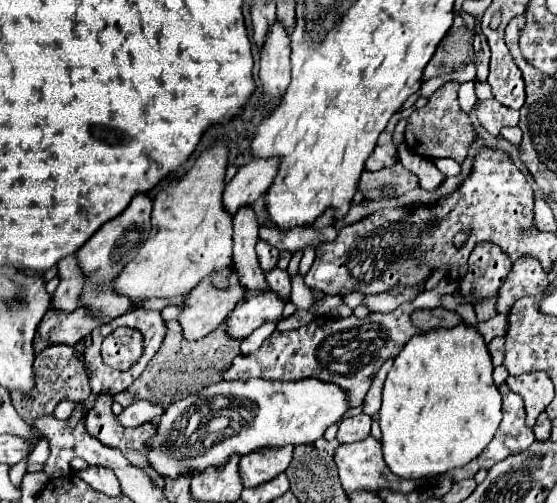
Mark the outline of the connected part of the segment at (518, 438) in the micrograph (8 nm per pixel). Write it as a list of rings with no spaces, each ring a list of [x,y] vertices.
[[[507,384],[499,386],[499,392],[503,396],[503,420],[499,430],[495,432],[495,438],[491,440],[491,446],[475,458],[475,462],[469,462],[463,468],[451,470],[447,476],[451,476],[455,482],[463,478],[473,478],[481,468],[491,468],[499,460],[505,460],[511,454],[523,452],[527,446],[535,442],[533,430],[525,426],[525,406],[523,398],[513,394]]]

